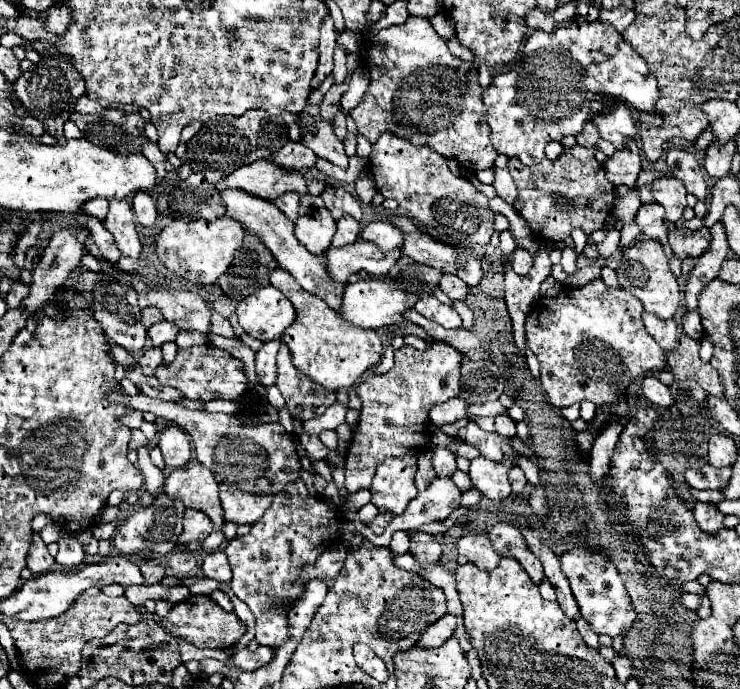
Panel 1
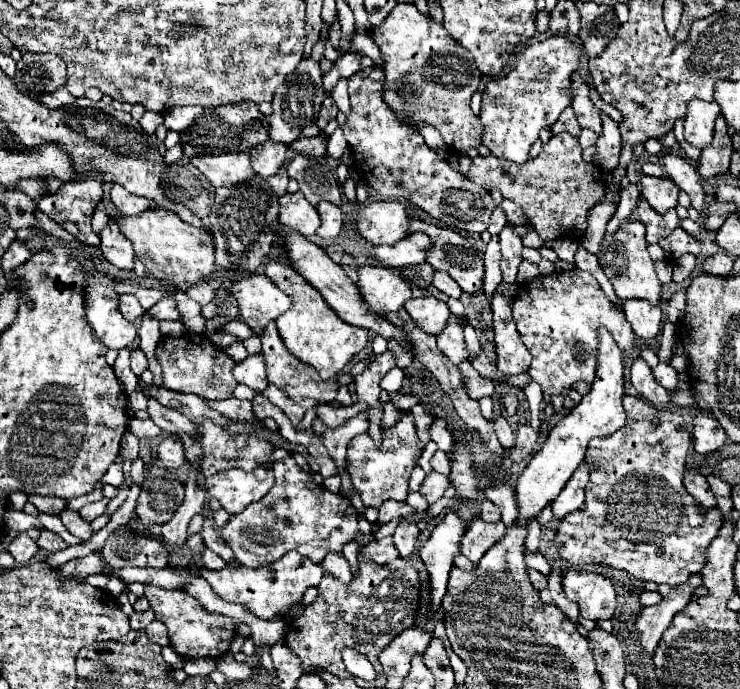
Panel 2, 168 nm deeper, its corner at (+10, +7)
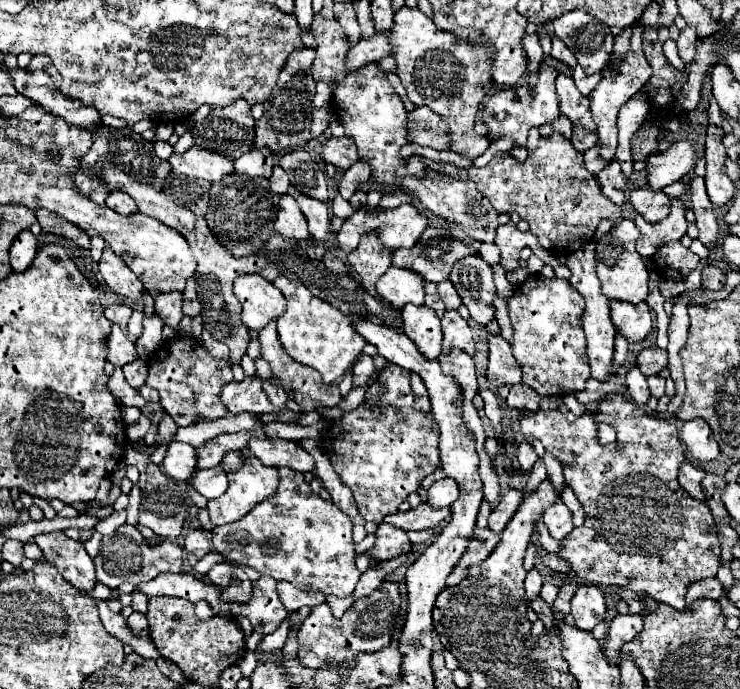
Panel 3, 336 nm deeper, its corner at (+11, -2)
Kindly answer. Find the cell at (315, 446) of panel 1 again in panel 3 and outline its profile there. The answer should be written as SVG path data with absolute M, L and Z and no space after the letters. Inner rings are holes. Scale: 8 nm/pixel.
M264 381L264 391L266 391L266 395L268 395L268 401L274 403L274 407L278 407L278 409L286 409L288 395L286 395L286 391L284 391L280 385Z

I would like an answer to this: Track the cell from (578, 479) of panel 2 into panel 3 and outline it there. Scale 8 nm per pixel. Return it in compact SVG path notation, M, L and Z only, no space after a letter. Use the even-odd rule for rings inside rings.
M562 501L554 503L552 507L548 507L548 511L544 513L542 519L544 519L550 535L554 539L558 539L558 541L564 539L574 529L574 525L572 525L572 511Z

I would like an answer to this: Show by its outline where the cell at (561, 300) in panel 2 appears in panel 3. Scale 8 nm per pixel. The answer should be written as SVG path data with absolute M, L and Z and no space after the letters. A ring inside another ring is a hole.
M534 273L514 289L508 313L514 327L512 351L522 367L522 383L530 385L540 397L582 391L591 377L586 337L580 323L584 297L566 279L546 279Z

